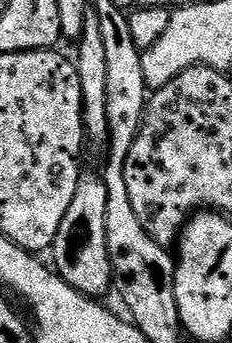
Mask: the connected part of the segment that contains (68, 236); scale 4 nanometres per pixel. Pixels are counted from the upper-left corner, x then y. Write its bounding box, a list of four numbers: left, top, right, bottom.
[51,172,114,299]

